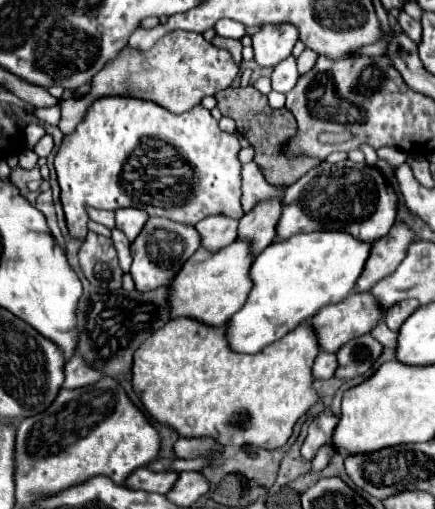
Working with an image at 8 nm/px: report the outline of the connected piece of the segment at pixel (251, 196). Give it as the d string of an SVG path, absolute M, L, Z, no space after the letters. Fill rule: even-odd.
M243 164L241 166L241 206L243 212L249 212L259 200L271 198L281 194L279 188L269 186L257 164Z

